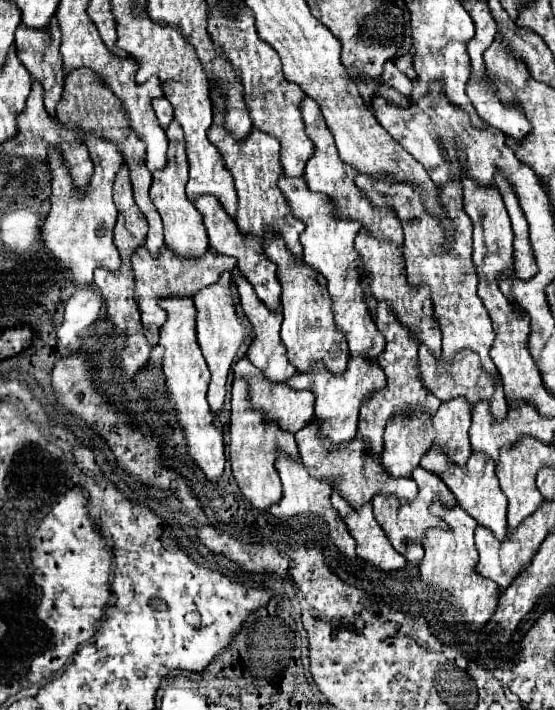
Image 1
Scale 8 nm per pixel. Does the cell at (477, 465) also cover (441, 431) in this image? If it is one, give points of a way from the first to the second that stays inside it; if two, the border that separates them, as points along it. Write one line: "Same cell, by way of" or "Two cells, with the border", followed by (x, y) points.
Two cells, with the border (419, 466), (422, 456), (433, 446), (439, 446), (440, 450), (445, 451), (448, 455), (451, 463), (457, 464), (459, 467), (465, 467), (473, 451)

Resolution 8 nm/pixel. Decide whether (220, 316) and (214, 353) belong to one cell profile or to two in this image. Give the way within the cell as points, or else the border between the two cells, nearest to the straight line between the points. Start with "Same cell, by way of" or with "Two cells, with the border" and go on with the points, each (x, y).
Same cell, by way of (215, 335)

